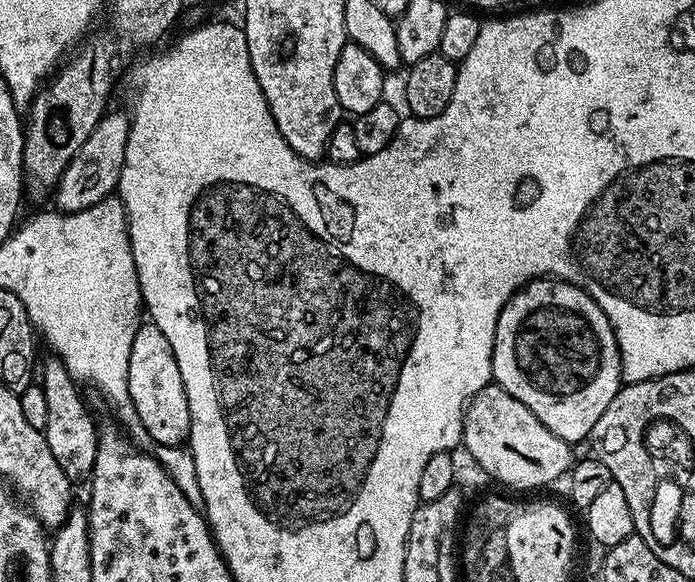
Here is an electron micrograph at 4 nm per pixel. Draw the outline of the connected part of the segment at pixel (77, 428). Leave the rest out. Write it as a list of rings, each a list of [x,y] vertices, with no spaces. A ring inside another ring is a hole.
[[[48,358],[38,368],[38,385],[45,392],[48,417],[43,428],[44,437],[50,446],[50,454],[58,458],[58,466],[73,482],[87,481],[92,475],[96,457],[97,421],[92,421],[84,400],[80,397],[81,389],[66,370],[61,360]],[[80,391],[80,392],[79,392]]]

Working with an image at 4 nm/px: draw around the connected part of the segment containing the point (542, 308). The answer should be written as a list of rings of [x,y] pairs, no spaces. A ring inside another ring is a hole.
[[[555,278],[528,281],[524,287],[518,289],[509,298],[506,306],[500,312],[494,334],[494,350],[492,351],[492,380],[499,384],[502,390],[506,390],[514,398],[518,398],[518,402],[522,402],[522,406],[529,408],[534,414],[534,418],[538,418],[538,422],[542,422],[542,426],[546,426],[546,430],[550,430],[558,438],[562,438],[569,446],[587,441],[594,430],[594,422],[598,422],[598,418],[602,418],[606,406],[610,406],[610,402],[614,402],[614,398],[620,393],[622,387],[620,347],[616,341],[614,330],[610,326],[610,318],[604,313],[602,306],[598,306],[598,302],[594,302],[594,298],[590,298],[590,294],[586,294],[586,290],[582,290],[578,286]]]

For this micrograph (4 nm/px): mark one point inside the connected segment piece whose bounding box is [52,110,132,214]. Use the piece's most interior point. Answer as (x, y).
(93, 174)

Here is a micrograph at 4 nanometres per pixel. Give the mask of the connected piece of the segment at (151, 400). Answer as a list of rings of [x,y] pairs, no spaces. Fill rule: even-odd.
[[[151,322],[141,323],[130,350],[130,374],[128,375],[130,398],[138,414],[147,439],[157,440],[157,445],[175,448],[188,439],[190,430],[190,406],[186,390],[182,386],[182,374],[178,374],[178,362],[166,342],[166,334]]]

